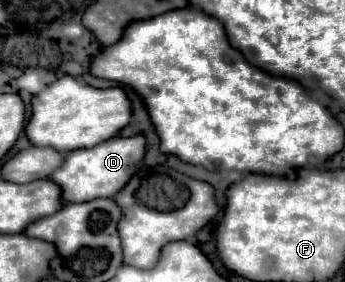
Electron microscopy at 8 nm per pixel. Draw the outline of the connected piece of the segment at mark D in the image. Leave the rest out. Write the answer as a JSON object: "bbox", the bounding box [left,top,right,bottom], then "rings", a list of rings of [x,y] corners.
{"bbox":[50,134,146,202],"rings":[[[136,134],[130,138],[112,138],[94,148],[72,150],[66,154],[64,164],[50,176],[62,188],[64,202],[90,202],[92,198],[114,198],[132,174],[142,168],[146,156],[146,138]]]}

